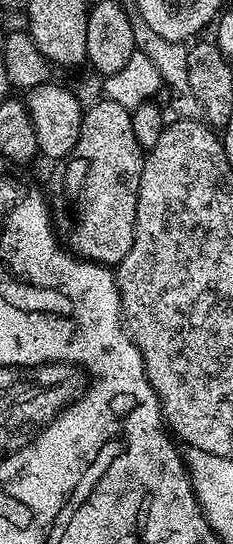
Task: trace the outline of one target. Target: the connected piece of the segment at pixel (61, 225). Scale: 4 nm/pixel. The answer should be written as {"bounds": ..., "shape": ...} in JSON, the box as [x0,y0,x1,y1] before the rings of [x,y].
{"bounds":[51,97,145,269],"shape":[[[104,97],[98,98],[98,103],[93,103],[84,108],[85,116],[83,117],[83,125],[79,133],[79,141],[75,145],[72,158],[64,164],[65,176],[61,179],[61,192],[51,199],[51,214],[53,217],[53,226],[64,246],[72,251],[78,259],[88,259],[90,263],[99,263],[110,269],[116,268],[117,264],[123,261],[123,257],[127,257],[127,253],[131,250],[131,241],[135,237],[135,225],[137,224],[137,186],[141,180],[141,170],[145,164],[145,155],[143,148],[139,145],[139,141],[135,141],[135,129],[133,128],[133,116],[131,111],[124,108],[123,105],[116,104]]]}

